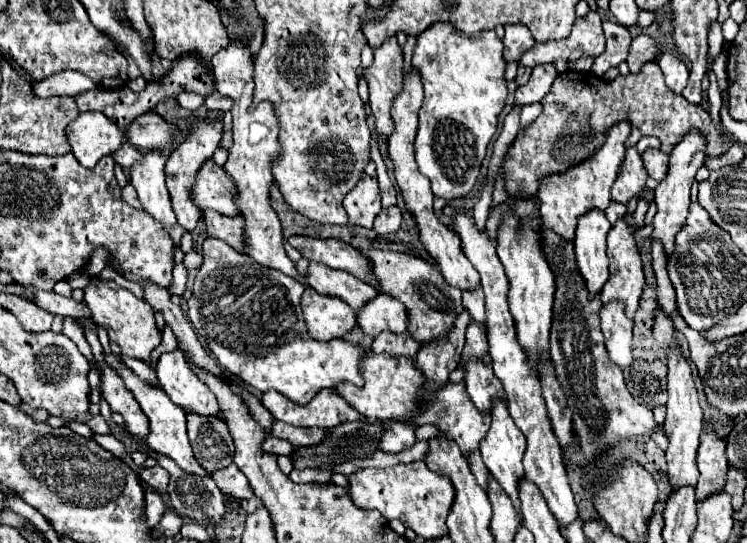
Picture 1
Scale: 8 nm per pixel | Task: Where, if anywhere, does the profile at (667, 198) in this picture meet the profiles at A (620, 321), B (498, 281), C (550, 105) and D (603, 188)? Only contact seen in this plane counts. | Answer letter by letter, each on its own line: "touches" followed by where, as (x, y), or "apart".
A: apart
B: apart
C: touches (687, 132)
D: apart

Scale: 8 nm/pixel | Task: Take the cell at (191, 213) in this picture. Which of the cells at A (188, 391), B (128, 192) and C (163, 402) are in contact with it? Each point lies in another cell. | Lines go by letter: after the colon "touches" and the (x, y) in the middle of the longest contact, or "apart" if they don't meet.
A: apart
B: apart
C: apart

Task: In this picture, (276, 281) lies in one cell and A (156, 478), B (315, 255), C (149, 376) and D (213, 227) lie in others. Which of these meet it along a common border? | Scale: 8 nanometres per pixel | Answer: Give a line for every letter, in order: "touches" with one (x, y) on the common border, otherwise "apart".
A: apart
B: apart
C: apart
D: touches (226, 243)

